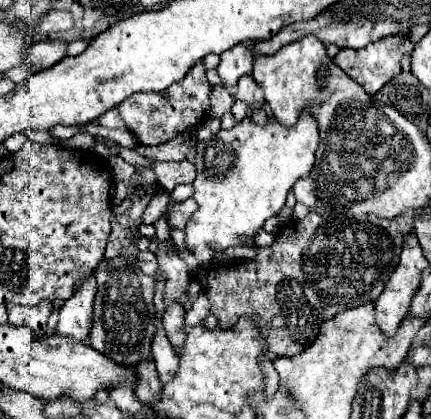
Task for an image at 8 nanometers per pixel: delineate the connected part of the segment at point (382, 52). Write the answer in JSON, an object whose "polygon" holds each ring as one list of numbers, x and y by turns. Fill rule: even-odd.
{"polygon":[[390,35,388,39,378,39,376,43,370,43,368,47,362,47,360,51,352,49,340,49,340,53,334,57,334,63,350,77,354,79,362,89,366,89,370,95,380,91,392,77,400,73,400,59,406,53,412,53,414,45,406,35]]}

